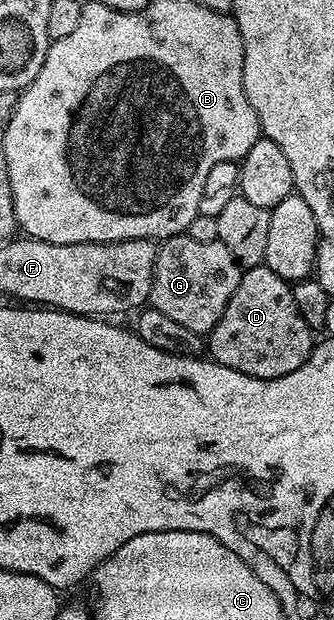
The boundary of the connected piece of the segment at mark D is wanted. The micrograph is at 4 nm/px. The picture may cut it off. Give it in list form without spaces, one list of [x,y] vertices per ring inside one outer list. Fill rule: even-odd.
[[[260,264],[246,267],[240,273],[237,292],[225,304],[225,312],[211,330],[205,346],[210,361],[225,368],[233,368],[250,378],[276,378],[297,372],[305,364],[313,345],[311,336],[313,330],[298,311],[292,283]]]

